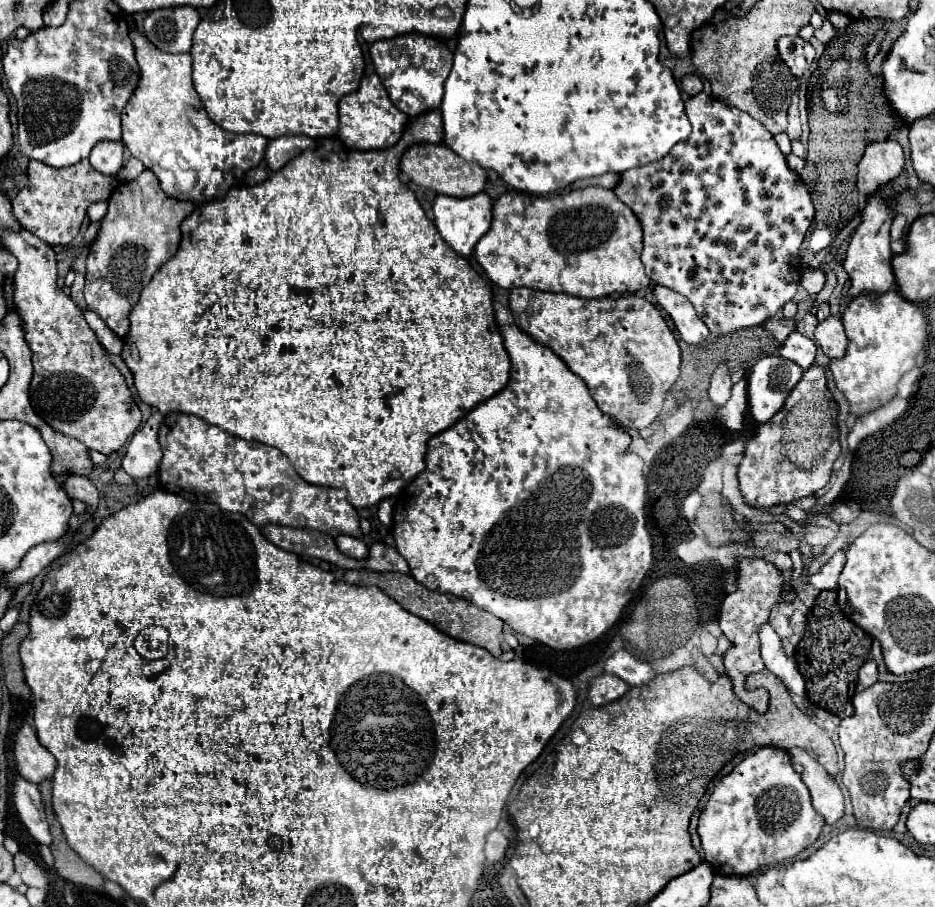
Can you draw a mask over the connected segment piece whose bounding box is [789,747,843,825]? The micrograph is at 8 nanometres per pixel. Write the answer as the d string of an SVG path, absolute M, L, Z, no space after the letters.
M795 747L789 749L789 755L793 763L801 763L805 767L803 781L811 791L815 811L825 819L827 825L835 825L843 817L843 793L837 781L807 751Z

